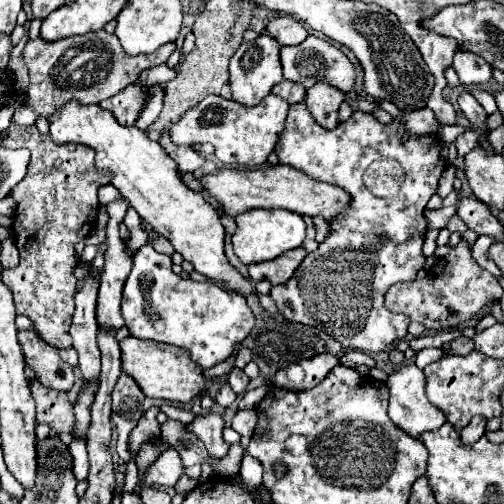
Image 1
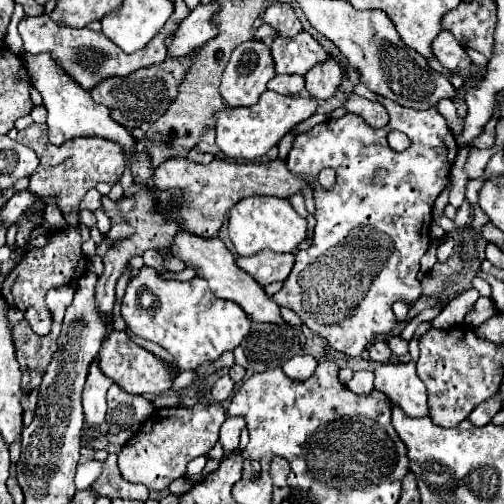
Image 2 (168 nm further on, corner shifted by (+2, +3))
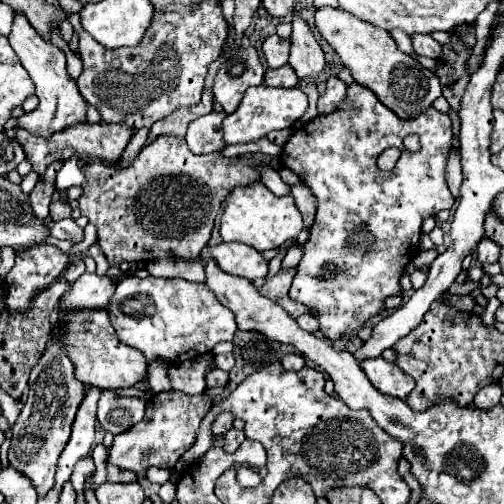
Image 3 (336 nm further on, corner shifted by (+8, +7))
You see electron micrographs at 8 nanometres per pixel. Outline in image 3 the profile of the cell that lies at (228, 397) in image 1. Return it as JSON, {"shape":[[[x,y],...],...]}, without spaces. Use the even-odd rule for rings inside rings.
{"shape":[[[212,367],[206,375],[206,385],[208,387],[224,387],[228,383],[228,373],[218,369],[218,367]]]}

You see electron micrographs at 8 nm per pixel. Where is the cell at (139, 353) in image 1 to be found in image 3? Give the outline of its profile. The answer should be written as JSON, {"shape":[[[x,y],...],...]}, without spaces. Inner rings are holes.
{"shape":[[[108,311],[68,313],[68,319],[70,321],[64,323],[66,333],[60,335],[60,341],[68,345],[68,353],[72,353],[72,361],[76,361],[76,379],[80,379],[84,385],[94,385],[100,389],[134,387],[146,379],[148,361],[144,353],[124,345],[118,339],[108,319]]]}

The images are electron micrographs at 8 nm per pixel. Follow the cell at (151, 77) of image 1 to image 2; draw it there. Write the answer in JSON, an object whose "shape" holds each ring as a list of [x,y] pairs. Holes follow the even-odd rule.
{"shape":[[[210,1],[208,5],[198,5],[188,15],[188,19],[180,23],[175,38],[168,47],[168,53],[172,57],[188,55],[190,51],[202,47],[210,37],[214,37],[216,33],[216,27],[212,25],[214,13],[218,13],[218,1]]]}

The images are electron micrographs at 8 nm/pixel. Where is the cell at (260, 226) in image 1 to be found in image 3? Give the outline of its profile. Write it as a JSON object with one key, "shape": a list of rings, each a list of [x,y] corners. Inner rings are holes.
{"shape":[[[252,183],[250,187],[236,187],[228,199],[220,219],[220,235],[224,241],[246,243],[258,251],[278,249],[288,239],[296,239],[302,231],[302,217],[290,195],[276,197],[262,183]]]}

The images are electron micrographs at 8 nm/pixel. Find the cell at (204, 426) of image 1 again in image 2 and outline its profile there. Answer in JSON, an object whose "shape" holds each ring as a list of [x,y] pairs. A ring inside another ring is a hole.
{"shape":[[[194,405],[194,407],[162,407],[140,425],[132,439],[118,453],[118,469],[130,483],[142,483],[150,491],[166,489],[174,479],[186,475],[190,459],[207,455],[218,441],[218,429],[222,421],[222,405]]]}

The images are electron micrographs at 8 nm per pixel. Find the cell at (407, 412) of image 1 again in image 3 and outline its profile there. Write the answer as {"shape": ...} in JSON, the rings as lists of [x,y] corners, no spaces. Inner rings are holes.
{"shape":[[[382,357],[376,359],[364,359],[362,369],[370,383],[386,395],[398,397],[398,399],[408,399],[408,395],[414,391],[416,381],[406,375],[398,365],[384,361]]]}

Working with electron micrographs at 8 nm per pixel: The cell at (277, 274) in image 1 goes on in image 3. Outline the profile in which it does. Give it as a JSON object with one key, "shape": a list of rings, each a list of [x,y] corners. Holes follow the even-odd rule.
{"shape":[[[220,243],[210,247],[210,255],[216,259],[220,269],[232,275],[246,277],[250,281],[268,275],[268,259],[254,247],[242,243]]]}

